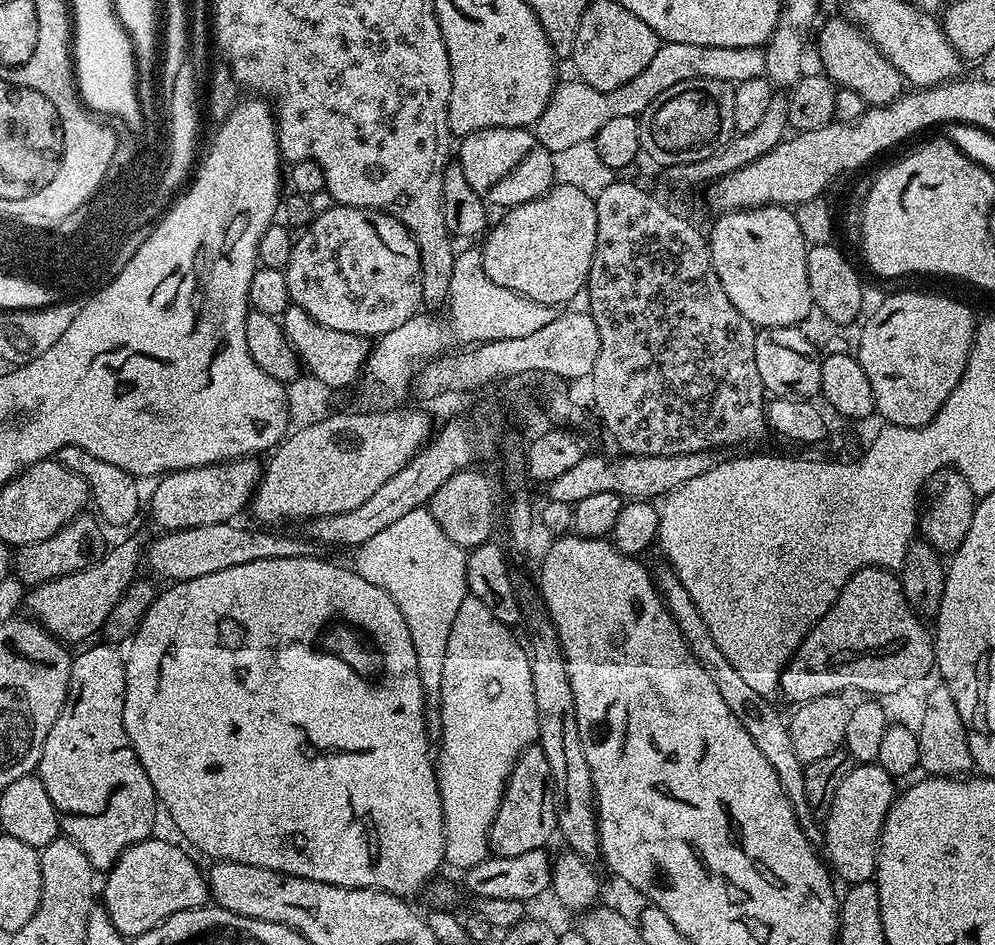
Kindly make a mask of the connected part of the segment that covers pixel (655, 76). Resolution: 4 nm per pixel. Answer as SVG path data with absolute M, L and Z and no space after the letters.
M690 42L661 43L658 54L650 58L650 66L646 66L642 74L630 78L630 82L609 92L599 92L597 88L590 87L579 78L571 78L572 80L565 84L564 81L557 83L546 110L542 110L542 114L536 119L536 143L555 154L577 145L578 142L595 141L598 130L602 130L602 126L606 126L610 118L639 117L640 113L646 110L646 106L650 106L650 102L654 102L654 98L662 94L662 90L670 90L670 86L678 86L678 82L710 80L710 72L702 72L706 70L706 66L710 66L708 52L710 46L694 46Z

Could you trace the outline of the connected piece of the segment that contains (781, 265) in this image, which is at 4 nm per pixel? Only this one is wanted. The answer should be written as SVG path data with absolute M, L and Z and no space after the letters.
M763 204L761 208L738 208L735 212L726 212L715 218L716 225L712 233L709 231L706 236L708 254L712 259L714 274L718 274L722 290L726 290L726 298L730 298L736 309L757 329L803 325L803 320L814 312L814 305L806 274L809 245L799 229L795 211L788 206Z

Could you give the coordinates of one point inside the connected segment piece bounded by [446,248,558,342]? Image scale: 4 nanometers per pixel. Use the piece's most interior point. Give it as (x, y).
(478, 310)

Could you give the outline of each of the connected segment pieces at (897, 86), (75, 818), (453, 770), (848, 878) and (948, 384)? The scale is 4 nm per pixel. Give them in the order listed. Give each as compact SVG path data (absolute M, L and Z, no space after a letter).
M828 20L820 32L820 56L824 59L823 71L829 80L840 88L849 88L869 105L891 104L905 91L906 81L876 45L851 20Z
M93 643L88 646L93 648L75 653L68 697L54 726L50 726L50 734L46 734L38 769L42 786L46 786L46 794L50 794L56 813L60 815L61 833L74 841L96 870L111 868L130 846L149 839L158 813L156 791L150 786L150 778L146 778L146 770L142 770L142 762L132 748L124 725L125 657L121 649L120 652L116 649L119 647L103 643Z
M469 594L458 606L458 614L454 617L454 626L450 629L450 642L446 642L446 667L442 670L442 690L440 691L440 756L435 757L434 767L436 769L436 781L438 790L442 798L442 814L444 815L444 859L450 865L467 870L474 867L478 862L487 860L490 855L488 846L488 835L490 826L498 814L498 806L504 797L504 788L508 784L508 776L512 773L514 762L521 756L527 748L533 747L538 740L538 706L534 706L534 682L530 674L529 653L522 647L518 641L512 637L513 629L509 625L498 622L478 598Z
M856 764L850 770L850 774L846 774L846 779L843 780L838 785L838 791L834 793L834 802L830 802L830 810L827 816L823 817L822 820L822 852L826 857L827 863L830 865L831 871L844 879L843 883L845 885L857 884L858 882L866 882L867 880L872 880L876 874L876 854L880 850L880 835L884 829L884 823L886 822L886 814L890 810L890 806L896 800L898 795L898 787L896 788L897 781L892 777L886 769L880 764Z
M897 290L888 294L884 301L872 312L872 317L864 324L860 332L860 349L854 352L860 361L862 370L866 370L866 379L870 381L870 390L874 394L875 411L885 416L888 424L921 428L931 422L944 409L946 398L958 386L962 374L968 365L968 354L972 350L972 337L978 327L972 321L972 312L960 300L951 300L948 296L939 296L936 292L910 292Z

